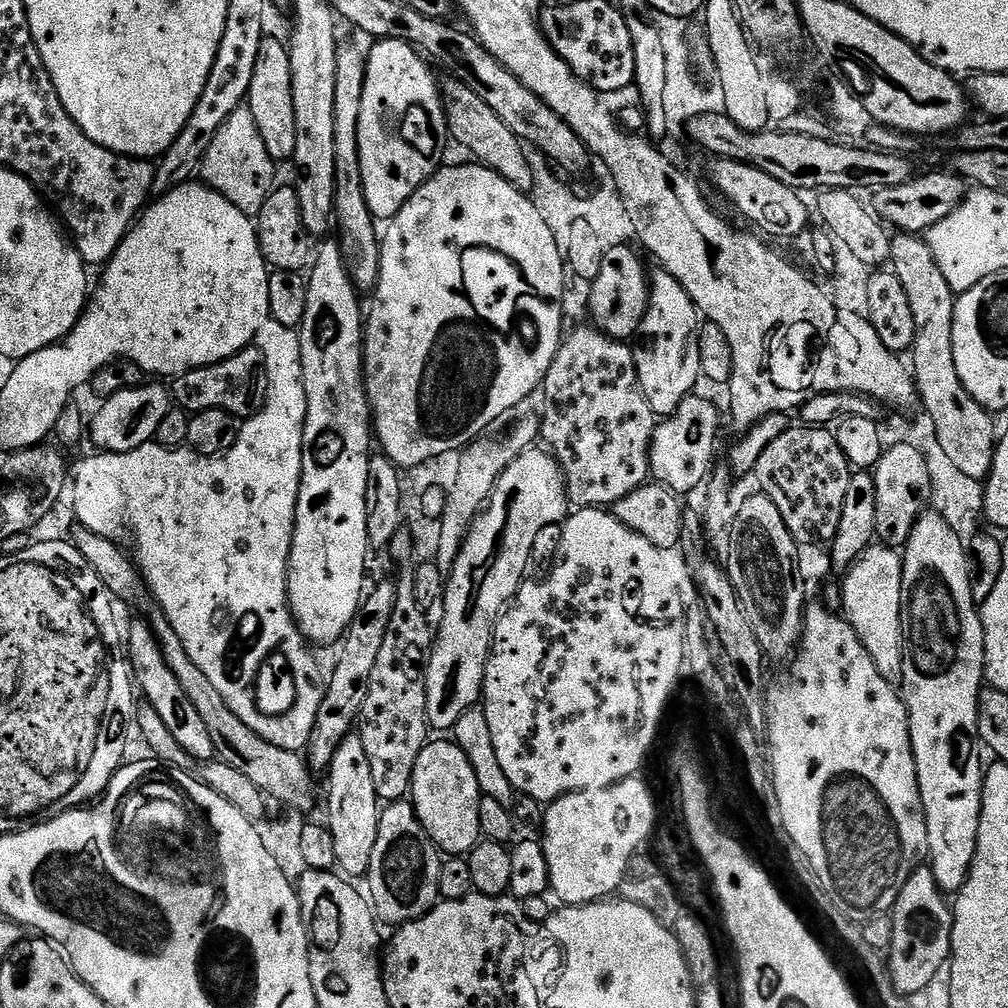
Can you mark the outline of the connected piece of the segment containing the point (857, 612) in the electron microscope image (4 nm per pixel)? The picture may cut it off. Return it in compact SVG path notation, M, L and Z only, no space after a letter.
M870 546L851 568L843 573L844 584L840 588L842 615L848 625L858 634L866 654L874 662L878 674L894 686L903 685L902 662L904 661L904 631L900 621L902 606L902 566L901 553L887 546Z

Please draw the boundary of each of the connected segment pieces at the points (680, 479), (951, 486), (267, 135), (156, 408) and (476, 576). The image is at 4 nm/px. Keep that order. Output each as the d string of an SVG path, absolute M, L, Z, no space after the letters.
M688 396L672 416L665 416L657 423L652 444L648 447L651 475L677 494L694 491L700 483L703 485L709 479L708 471L712 468L712 458L716 454L716 435L719 432L719 410L704 396Z
M920 414L920 417L909 426L906 442L919 450L926 458L926 466L930 470L930 482L932 483L931 503L941 518L950 526L950 530L954 530L954 534L958 534L963 541L969 540L982 528L984 484L979 480L966 478L958 470L958 466L954 466L954 462L950 462L950 458L946 458L942 446L938 446L934 422L927 414Z
M272 34L267 35L259 47L258 62L255 63L254 78L246 102L254 114L255 124L262 134L263 144L273 161L291 161L296 154L296 122L294 114L294 94L292 93L292 67L287 45Z
M152 382L145 388L121 387L104 400L105 404L96 412L96 417L90 420L90 440L100 447L104 454L113 452L129 452L141 448L144 444L153 443L163 419L174 409L174 397L163 383Z
M536 447L525 448L504 467L503 474L496 480L482 511L472 521L459 552L451 561L452 577L447 577L442 597L444 613L440 616L440 633L435 633L428 662L426 710L429 725L433 729L455 729L458 718L481 703L484 695L484 667L488 665L492 651L492 632L496 629L496 622L526 579L524 571L528 568L528 559L532 556L536 539L551 524L563 525L570 515L568 486L560 461L551 451Z

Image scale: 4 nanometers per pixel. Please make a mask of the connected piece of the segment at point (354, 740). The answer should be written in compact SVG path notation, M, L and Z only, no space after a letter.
M350 733L339 744L328 767L328 821L327 827L334 838L334 852L337 867L341 873L352 878L365 877L377 841L377 830L380 825L380 799L374 786L373 770L366 750L357 733Z

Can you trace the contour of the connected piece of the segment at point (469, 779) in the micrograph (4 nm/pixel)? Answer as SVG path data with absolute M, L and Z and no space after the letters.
M429 742L418 754L412 767L410 803L426 834L441 853L460 858L481 843L480 788L482 781L474 774L464 751L455 743Z

